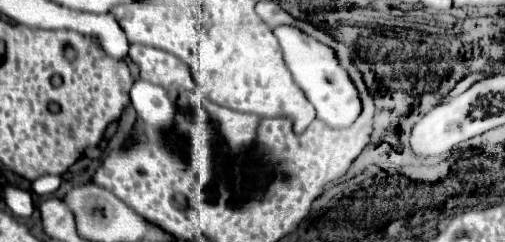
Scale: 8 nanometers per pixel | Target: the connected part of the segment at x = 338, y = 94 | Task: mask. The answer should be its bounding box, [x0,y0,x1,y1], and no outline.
[274,26,362,128]

